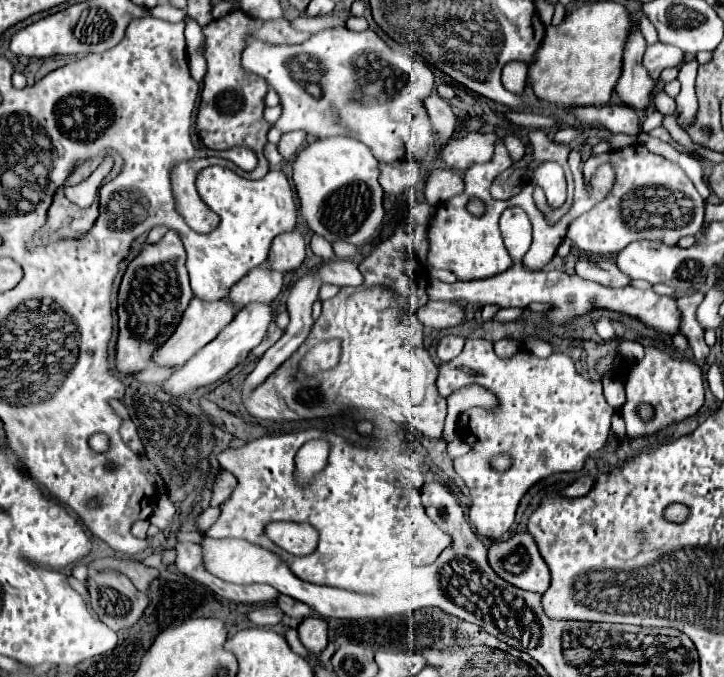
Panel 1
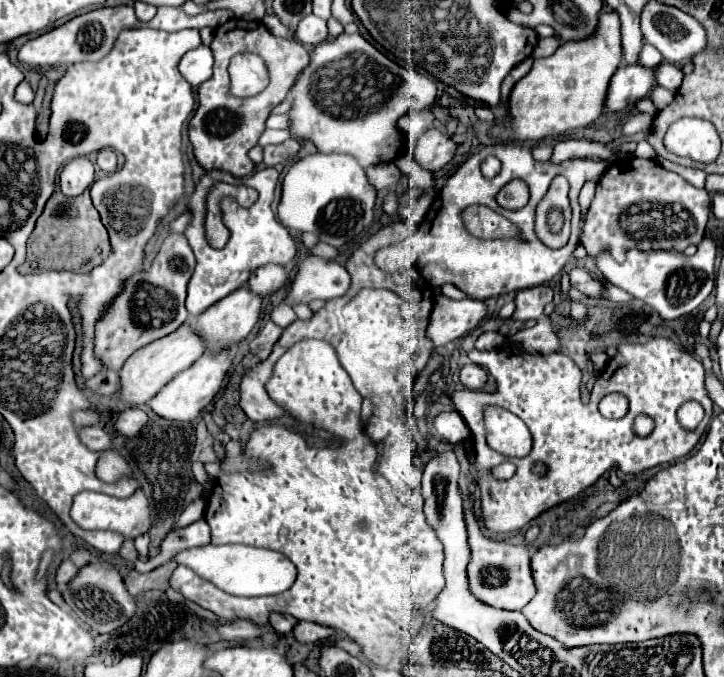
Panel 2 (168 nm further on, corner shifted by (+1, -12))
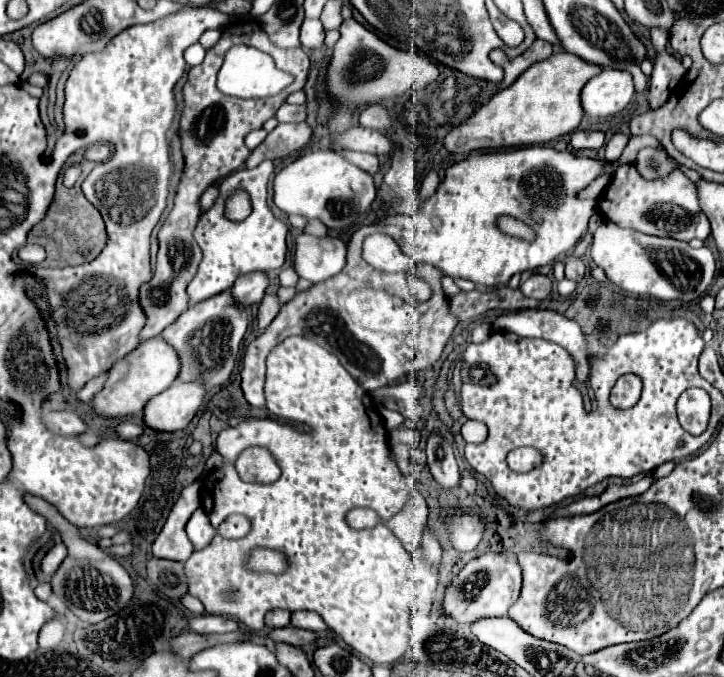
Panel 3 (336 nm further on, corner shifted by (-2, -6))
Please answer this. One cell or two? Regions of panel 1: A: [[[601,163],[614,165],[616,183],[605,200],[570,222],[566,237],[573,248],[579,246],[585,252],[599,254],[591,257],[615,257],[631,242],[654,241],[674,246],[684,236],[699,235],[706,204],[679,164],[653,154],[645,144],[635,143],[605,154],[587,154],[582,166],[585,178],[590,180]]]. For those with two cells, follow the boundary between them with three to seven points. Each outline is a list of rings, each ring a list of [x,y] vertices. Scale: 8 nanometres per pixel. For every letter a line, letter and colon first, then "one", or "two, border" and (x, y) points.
A: one

